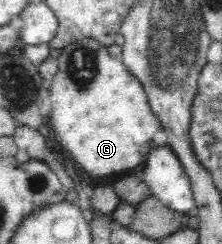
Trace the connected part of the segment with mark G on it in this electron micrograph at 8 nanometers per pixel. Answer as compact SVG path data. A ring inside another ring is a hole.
M91 38L67 44L57 58L57 74L52 80L48 90L52 104L48 126L52 127L57 142L71 154L82 172L93 180L109 181L109 176L122 177L145 160L153 148L153 136L162 126L152 113L141 83L128 72L122 61L107 51L107 46Z

